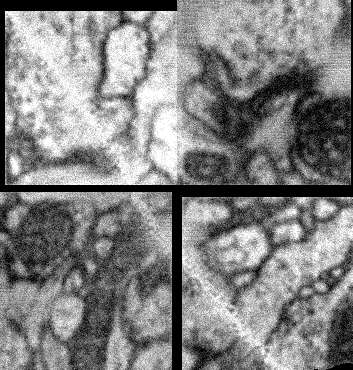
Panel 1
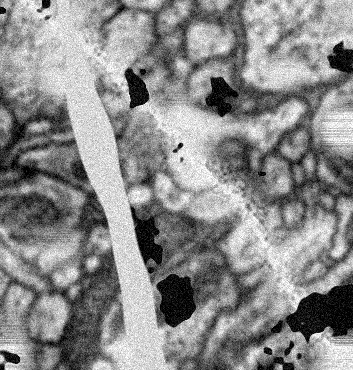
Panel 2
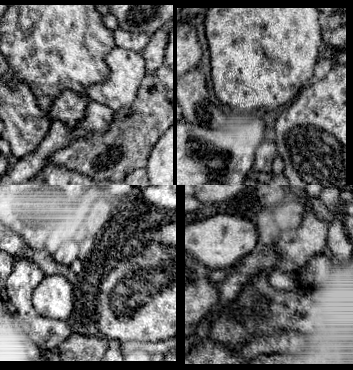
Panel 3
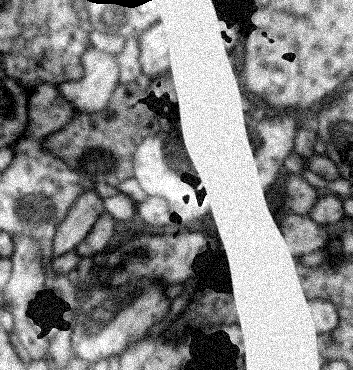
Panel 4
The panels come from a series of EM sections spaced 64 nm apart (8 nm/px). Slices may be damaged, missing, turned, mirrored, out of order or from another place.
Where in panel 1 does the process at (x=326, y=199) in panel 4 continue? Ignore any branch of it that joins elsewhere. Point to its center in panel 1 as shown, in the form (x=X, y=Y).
(x=286, y=232)

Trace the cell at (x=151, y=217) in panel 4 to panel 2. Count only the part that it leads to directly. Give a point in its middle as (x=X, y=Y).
(x=211, y=206)

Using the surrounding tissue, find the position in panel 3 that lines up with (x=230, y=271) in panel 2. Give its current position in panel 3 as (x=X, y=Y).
(x=208, y=261)

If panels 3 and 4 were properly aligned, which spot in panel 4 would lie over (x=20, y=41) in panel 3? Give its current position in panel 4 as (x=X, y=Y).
(x=9, y=43)

